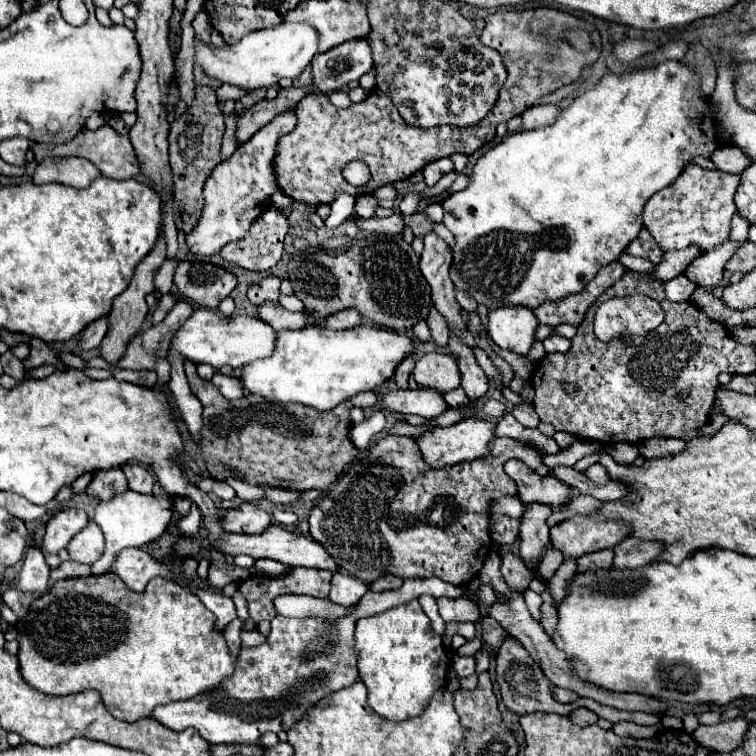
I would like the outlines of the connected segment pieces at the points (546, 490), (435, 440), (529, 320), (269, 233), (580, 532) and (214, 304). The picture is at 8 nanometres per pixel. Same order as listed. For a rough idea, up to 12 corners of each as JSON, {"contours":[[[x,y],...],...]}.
{"contours":[[[524,461],[504,469],[526,505],[560,509],[572,489],[554,475],[536,475]],[[470,417],[416,439],[430,467],[488,457],[494,423]],[[528,307],[488,311],[486,329],[500,349],[526,355],[538,319]],[[270,207],[220,255],[244,269],[280,261],[286,217]],[[574,515],[550,529],[574,559],[612,549],[630,535],[624,521]],[[180,261],[174,285],[218,309],[238,277],[212,263]]]}

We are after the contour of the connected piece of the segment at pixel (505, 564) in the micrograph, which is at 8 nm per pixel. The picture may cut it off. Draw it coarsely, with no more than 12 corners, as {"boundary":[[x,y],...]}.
{"boundary":[[502,553],[502,575],[516,591],[528,589],[532,573],[522,559]]}

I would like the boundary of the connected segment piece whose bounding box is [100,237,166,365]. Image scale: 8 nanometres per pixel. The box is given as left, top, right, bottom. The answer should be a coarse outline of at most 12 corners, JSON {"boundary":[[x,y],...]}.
{"boundary":[[160,237],[114,299],[110,333],[100,357],[110,365],[124,357],[140,331],[154,291],[152,275],[166,259]]}

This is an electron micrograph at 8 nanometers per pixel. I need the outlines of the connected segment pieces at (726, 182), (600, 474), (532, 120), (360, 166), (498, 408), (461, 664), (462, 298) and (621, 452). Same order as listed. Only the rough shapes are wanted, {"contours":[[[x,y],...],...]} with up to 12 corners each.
{"contours":[[[686,165],[642,211],[660,249],[730,237],[738,175]],[[600,463],[586,469],[594,483],[608,483],[608,471]],[[536,105],[522,113],[522,129],[556,121],[556,105]],[[361,160],[348,163],[342,173],[354,186],[371,179],[369,168]],[[488,399],[482,413],[488,417],[502,417],[506,405]],[[454,655],[452,667],[460,677],[476,671],[474,657]],[[456,290],[456,300],[466,311],[477,311],[476,301]],[[614,443],[606,451],[622,465],[632,465],[640,455],[632,443]]]}

